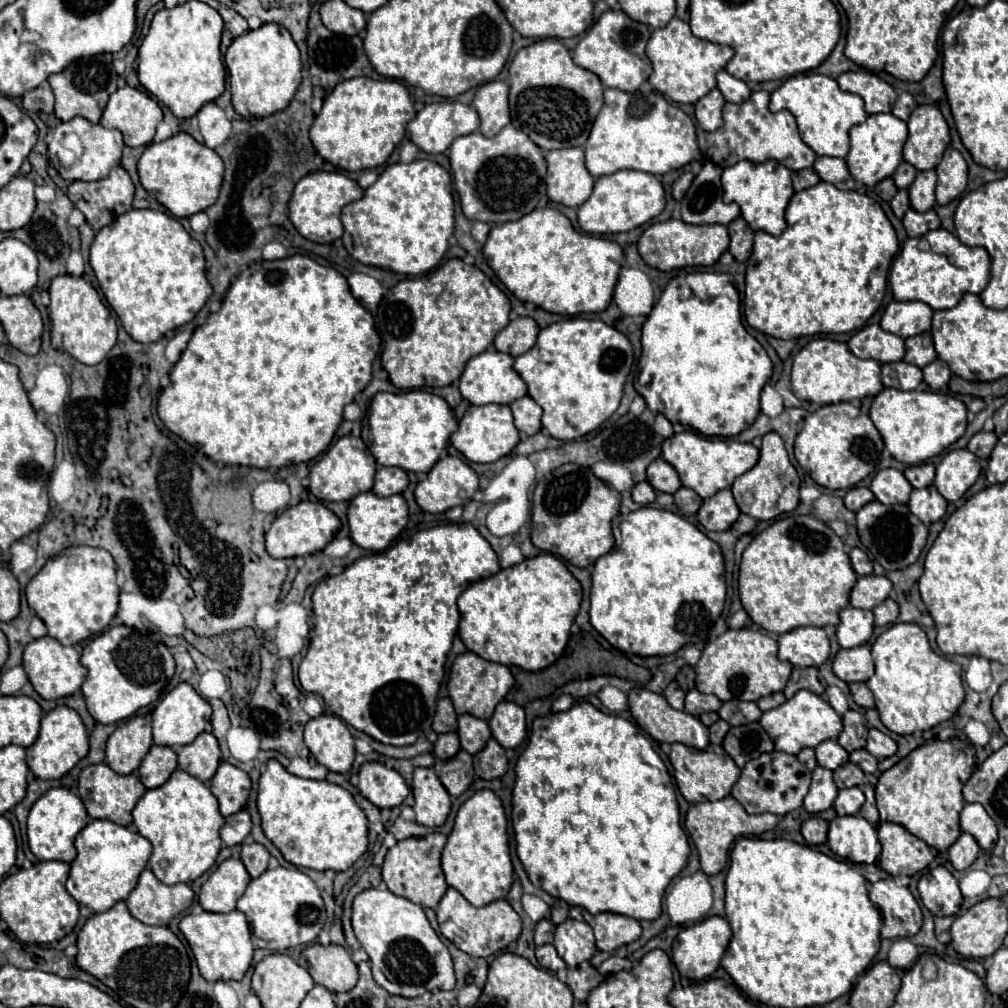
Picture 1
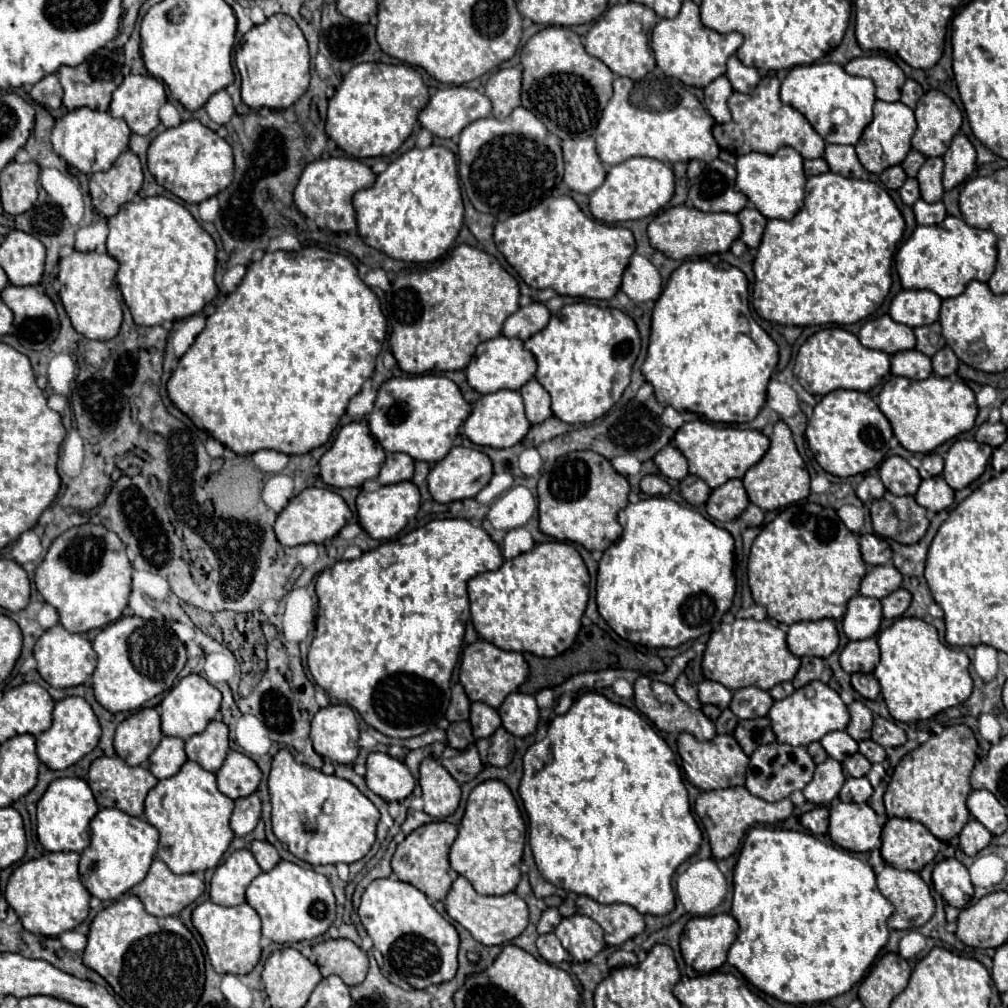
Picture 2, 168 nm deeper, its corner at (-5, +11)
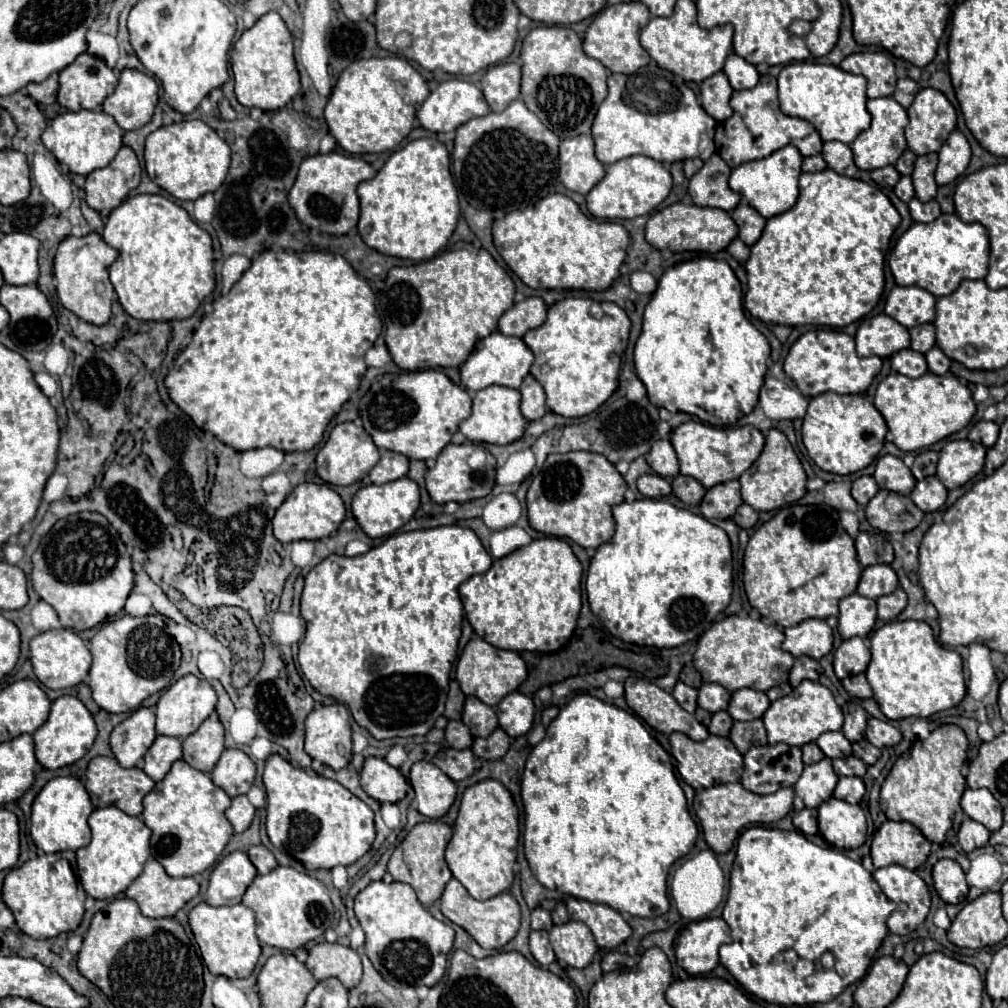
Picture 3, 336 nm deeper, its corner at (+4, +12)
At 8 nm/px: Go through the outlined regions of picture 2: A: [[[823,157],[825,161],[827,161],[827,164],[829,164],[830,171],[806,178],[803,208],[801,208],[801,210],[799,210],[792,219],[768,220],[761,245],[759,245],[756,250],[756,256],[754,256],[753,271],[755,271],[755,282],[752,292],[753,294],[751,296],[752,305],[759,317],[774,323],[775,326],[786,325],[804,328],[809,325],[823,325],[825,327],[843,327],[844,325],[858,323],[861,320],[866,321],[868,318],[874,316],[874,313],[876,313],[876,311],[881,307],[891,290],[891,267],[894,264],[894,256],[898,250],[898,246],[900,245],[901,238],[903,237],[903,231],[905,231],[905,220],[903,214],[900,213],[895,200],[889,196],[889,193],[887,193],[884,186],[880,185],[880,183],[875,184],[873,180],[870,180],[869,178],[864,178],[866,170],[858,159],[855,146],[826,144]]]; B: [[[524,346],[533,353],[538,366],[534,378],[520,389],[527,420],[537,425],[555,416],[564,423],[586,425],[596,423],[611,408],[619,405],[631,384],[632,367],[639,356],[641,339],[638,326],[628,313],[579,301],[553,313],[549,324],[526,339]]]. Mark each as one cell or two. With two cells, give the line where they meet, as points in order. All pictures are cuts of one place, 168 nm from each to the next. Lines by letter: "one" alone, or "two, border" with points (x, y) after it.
A: two, border (830, 169), (832, 172), (848, 178), (864, 178)
B: two, border (533, 378), (550, 396), (550, 410), (554, 415)

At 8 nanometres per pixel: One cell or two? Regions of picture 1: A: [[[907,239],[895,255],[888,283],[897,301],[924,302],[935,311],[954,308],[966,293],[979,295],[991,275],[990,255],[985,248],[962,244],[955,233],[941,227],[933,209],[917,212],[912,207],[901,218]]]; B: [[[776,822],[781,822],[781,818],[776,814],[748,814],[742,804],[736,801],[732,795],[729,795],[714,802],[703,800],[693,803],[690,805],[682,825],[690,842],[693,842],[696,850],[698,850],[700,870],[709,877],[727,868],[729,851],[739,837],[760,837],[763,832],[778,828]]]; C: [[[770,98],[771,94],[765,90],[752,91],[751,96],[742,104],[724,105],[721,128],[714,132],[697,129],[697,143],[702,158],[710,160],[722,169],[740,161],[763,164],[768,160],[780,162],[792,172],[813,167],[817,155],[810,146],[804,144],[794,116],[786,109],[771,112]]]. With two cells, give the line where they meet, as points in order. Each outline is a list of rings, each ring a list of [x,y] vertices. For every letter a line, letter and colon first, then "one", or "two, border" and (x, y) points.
A: two, border (940, 227), (931, 229), (918, 237), (909, 237), (907, 239)
B: one
C: one

